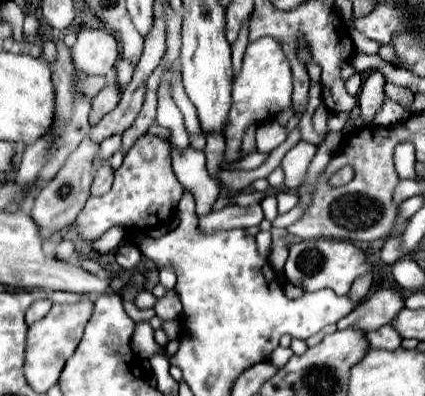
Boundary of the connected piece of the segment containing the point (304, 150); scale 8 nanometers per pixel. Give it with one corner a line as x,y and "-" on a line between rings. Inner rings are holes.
299,142
295,148
289,150
289,154
285,154
281,168
285,172
285,186
295,190
307,176
307,168
311,164
311,160
315,158
317,146
309,144
309,142

